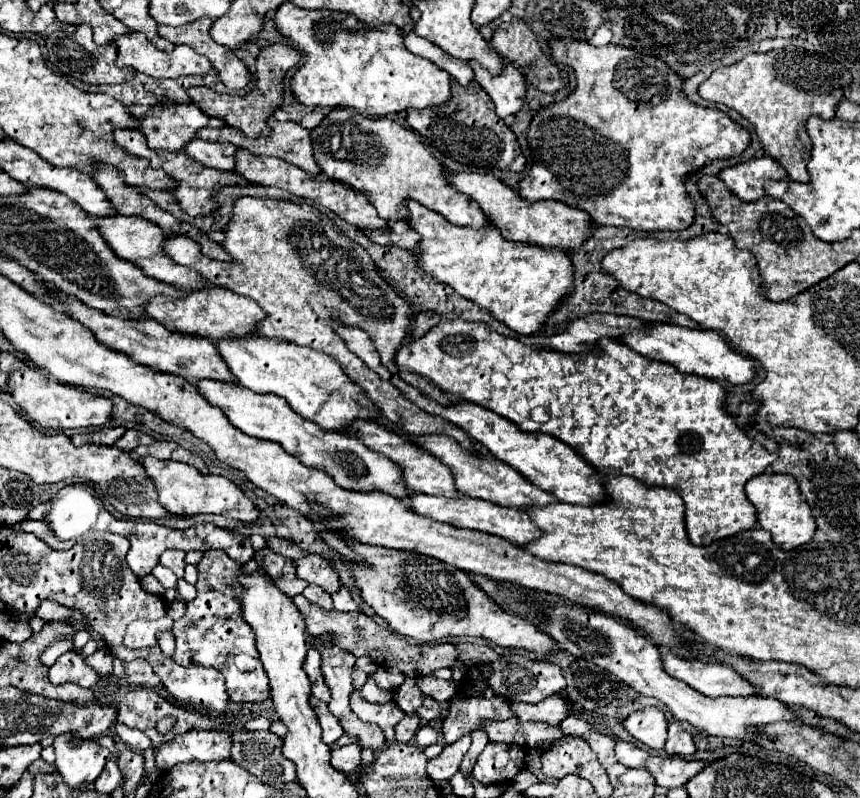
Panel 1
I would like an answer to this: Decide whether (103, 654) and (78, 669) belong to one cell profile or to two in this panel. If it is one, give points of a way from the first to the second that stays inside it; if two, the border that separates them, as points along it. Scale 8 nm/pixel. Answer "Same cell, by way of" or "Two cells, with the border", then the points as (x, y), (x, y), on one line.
Two cells, with the border (85, 659), (86, 663), (90, 667), (92, 667), (94, 671), (96, 671), (96, 673), (102, 681)

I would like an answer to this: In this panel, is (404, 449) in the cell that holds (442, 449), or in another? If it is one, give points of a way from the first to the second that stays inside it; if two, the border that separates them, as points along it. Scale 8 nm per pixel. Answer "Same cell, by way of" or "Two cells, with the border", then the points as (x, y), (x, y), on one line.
Two cells, with the border (409, 437), (419, 447), (430, 451), (437, 459), (442, 460), (445, 465), (451, 468), (455, 478), (455, 485), (462, 492), (462, 496)

